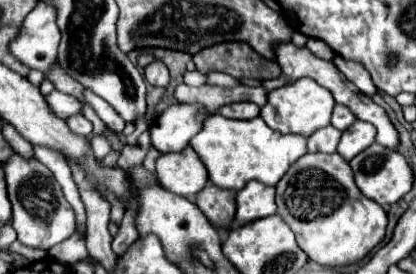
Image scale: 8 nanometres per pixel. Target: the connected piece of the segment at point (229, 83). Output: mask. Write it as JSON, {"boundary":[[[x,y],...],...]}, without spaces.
{"boundary":[[[208,72],[206,74],[206,84],[222,86],[222,88],[234,88],[234,86],[240,86],[242,82],[236,80],[234,76],[230,76],[230,74],[224,74],[224,72]]]}

